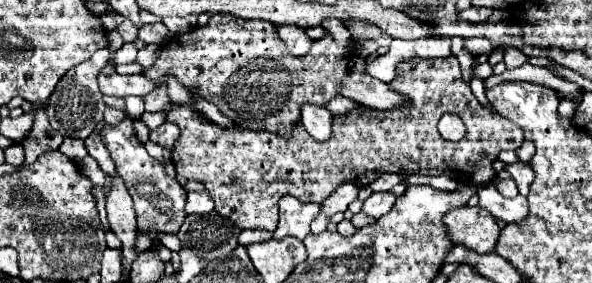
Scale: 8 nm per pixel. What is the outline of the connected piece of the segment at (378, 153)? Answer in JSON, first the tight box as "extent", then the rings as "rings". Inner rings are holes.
{"extent":[167,56,525,232],"rings":[[[455,56],[401,62],[389,86],[407,98],[407,106],[381,112],[355,106],[351,112],[335,116],[335,126],[327,142],[315,142],[303,130],[303,124],[293,130],[291,140],[285,140],[267,130],[221,128],[199,112],[179,106],[167,114],[167,120],[181,128],[171,160],[177,174],[203,182],[221,216],[231,218],[241,228],[273,232],[279,222],[277,202],[285,194],[301,202],[323,202],[337,186],[345,182],[359,188],[369,186],[383,172],[445,174],[461,184],[485,186],[497,176],[493,170],[497,154],[501,150],[517,150],[525,140],[519,126],[479,104]],[[445,112],[455,112],[463,118],[467,128],[463,140],[447,142],[437,132],[437,122]]]}

